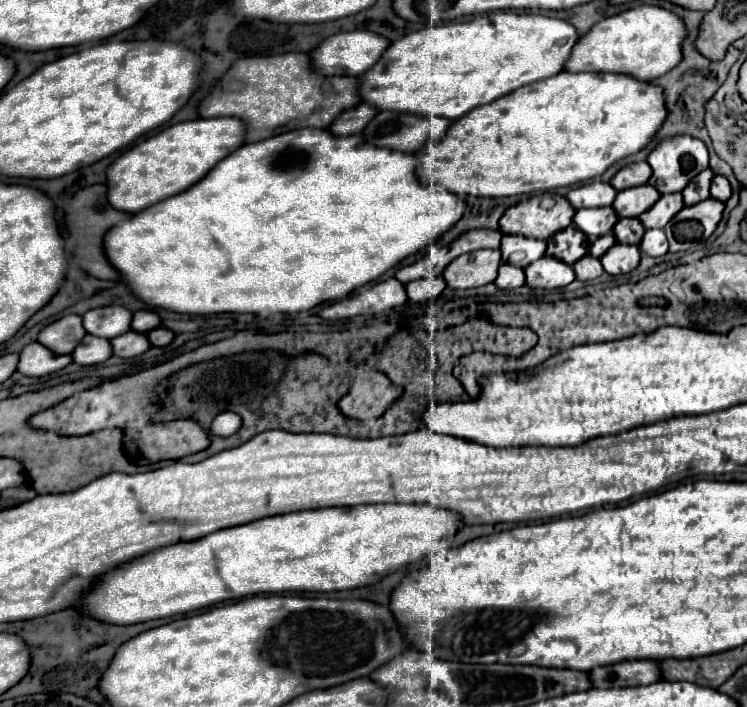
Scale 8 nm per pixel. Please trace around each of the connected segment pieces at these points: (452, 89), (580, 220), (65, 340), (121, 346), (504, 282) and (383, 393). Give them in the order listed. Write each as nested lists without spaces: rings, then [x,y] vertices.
[[[493,11],[465,23],[427,27],[409,33],[389,45],[389,51],[385,51],[381,63],[377,63],[373,71],[361,75],[361,97],[379,109],[461,119],[475,107],[489,105],[523,85],[561,73],[579,37],[581,35],[575,25],[565,19],[511,11]]]
[[[597,207],[597,209],[579,209],[573,217],[573,223],[585,231],[589,237],[601,237],[613,231],[617,223],[617,213],[613,207]]]
[[[65,315],[51,325],[47,325],[41,333],[39,339],[47,349],[51,349],[57,355],[73,353],[73,349],[81,343],[85,337],[85,327],[83,319],[79,315]]]
[[[127,331],[125,335],[119,335],[119,337],[111,339],[111,345],[113,345],[113,353],[117,357],[123,357],[123,359],[137,357],[151,347],[147,335],[141,335],[137,331]]]
[[[503,263],[499,267],[499,275],[495,279],[495,285],[499,289],[515,289],[515,287],[521,287],[525,283],[525,273],[523,269],[519,267],[513,267],[509,263]]]
[[[361,369],[343,397],[343,403],[339,403],[339,409],[345,417],[353,419],[381,417],[387,407],[401,397],[401,393],[403,391],[397,391],[381,371]]]

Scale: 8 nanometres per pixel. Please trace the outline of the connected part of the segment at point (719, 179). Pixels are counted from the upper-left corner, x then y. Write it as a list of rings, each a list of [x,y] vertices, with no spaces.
[[[715,175],[713,183],[711,183],[711,197],[719,199],[719,201],[727,201],[731,197],[731,185],[727,181],[727,177],[723,175]]]

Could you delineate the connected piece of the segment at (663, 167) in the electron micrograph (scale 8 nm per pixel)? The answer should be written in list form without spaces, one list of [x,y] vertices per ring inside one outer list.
[[[677,135],[659,143],[647,163],[653,169],[649,185],[653,185],[659,193],[675,193],[683,191],[687,183],[709,167],[709,153],[703,141]]]

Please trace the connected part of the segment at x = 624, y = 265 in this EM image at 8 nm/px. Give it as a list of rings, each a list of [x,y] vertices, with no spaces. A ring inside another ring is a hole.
[[[613,245],[603,257],[601,265],[609,275],[619,275],[619,273],[629,273],[639,265],[641,259],[641,249],[637,245]]]

